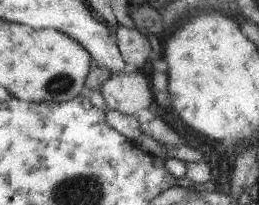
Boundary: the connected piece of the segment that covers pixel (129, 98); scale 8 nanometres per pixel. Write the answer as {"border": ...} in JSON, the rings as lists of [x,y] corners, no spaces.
{"border":[[[132,69],[111,73],[99,91],[107,110],[117,110],[121,114],[136,116],[139,110],[145,110],[151,104],[147,79]]]}

